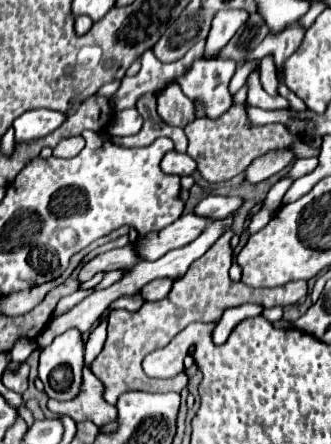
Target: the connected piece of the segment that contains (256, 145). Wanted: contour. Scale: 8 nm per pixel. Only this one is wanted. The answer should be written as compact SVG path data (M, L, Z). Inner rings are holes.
M236 103L231 104L231 108L215 120L213 118L193 120L191 124L185 126L185 134L189 138L187 154L197 162L197 170L207 182L231 180L265 152L289 148L295 140L299 140L297 136L289 134L289 130L283 124L252 125L247 118L245 106Z

